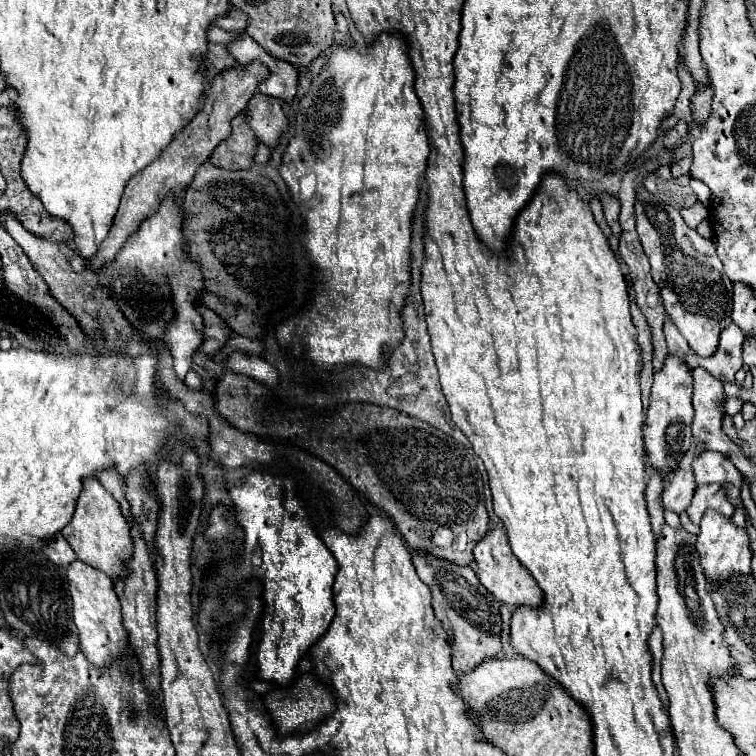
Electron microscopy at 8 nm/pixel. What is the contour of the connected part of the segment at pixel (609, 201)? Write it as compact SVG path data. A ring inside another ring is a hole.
M604 196L604 198L602 198L602 206L604 206L604 216L606 216L606 220L608 220L608 226L612 228L612 234L614 234L616 238L620 238L620 236L622 236L622 228L620 228L620 224L618 224L620 202L618 202L616 198L612 198L612 196Z

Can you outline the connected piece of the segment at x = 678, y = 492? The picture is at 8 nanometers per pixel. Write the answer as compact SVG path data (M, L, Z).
M690 448L682 462L680 462L680 468L676 470L670 486L664 488L662 492L662 506L664 510L672 510L676 514L682 514L688 506L690 506L690 500L694 496L694 490L696 490L696 484L694 484L694 478L692 478L692 460L700 454L700 450L696 448Z

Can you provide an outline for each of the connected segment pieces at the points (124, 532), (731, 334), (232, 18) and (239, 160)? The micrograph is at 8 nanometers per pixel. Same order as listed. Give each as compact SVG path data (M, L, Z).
M84 478L82 492L76 500L76 510L72 520L60 530L60 534L66 538L66 542L72 546L76 556L92 564L100 570L104 570L110 578L124 576L124 556L132 554L132 538L128 538L128 522L120 514L120 504L104 490L104 486L96 478Z
M732 322L720 334L720 342L718 342L716 354L708 356L708 358L700 358L696 354L688 354L684 358L684 362L690 368L698 368L700 366L700 368L708 370L712 376L720 378L720 380L734 382L734 374L742 368L742 342L744 342L744 334L740 334L738 326Z
M231 8L227 15L215 19L213 23L213 25L227 31L245 30L247 24L248 16L236 8Z
M238 114L232 120L232 134L216 146L210 156L210 164L222 170L248 170L252 166L256 136L244 120L244 114Z

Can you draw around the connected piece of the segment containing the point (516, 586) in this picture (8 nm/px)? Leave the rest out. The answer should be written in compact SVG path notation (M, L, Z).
M494 528L490 530L476 546L474 546L474 560L478 568L478 580L482 586L486 586L500 602L508 606L540 606L542 602L542 590L538 588L536 580L532 574L512 556L506 530L504 528Z

